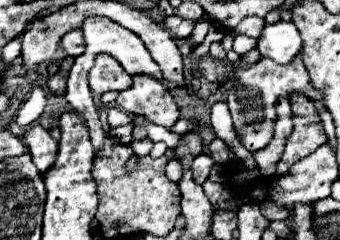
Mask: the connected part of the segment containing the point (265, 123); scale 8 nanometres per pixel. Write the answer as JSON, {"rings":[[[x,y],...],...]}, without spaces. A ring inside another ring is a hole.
{"rings":[[[301,52],[287,66],[279,66],[279,64],[271,62],[271,58],[261,58],[257,64],[251,64],[251,66],[245,66],[239,70],[231,70],[225,62],[205,56],[197,62],[197,70],[203,74],[203,78],[207,82],[215,82],[215,84],[223,86],[225,102],[233,116],[235,134],[241,138],[243,146],[249,152],[263,150],[263,146],[267,146],[267,142],[271,142],[273,126],[275,126],[275,118],[277,118],[275,102],[279,96],[289,98],[291,94],[303,94],[309,100],[323,102],[323,96],[319,94],[319,90],[315,90],[315,86],[311,86],[311,78],[303,64]]]}

